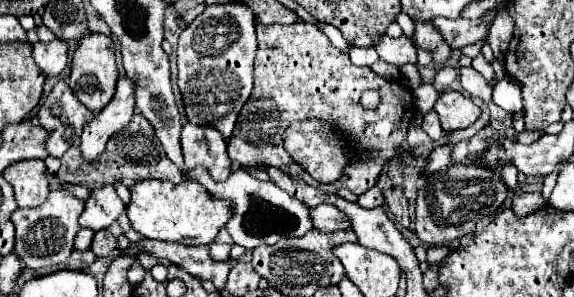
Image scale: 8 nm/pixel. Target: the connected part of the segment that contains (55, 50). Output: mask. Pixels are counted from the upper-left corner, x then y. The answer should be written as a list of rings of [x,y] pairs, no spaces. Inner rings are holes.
[[[54,39],[52,43],[34,43],[32,51],[34,63],[48,75],[60,75],[68,63],[68,45],[64,41]]]

